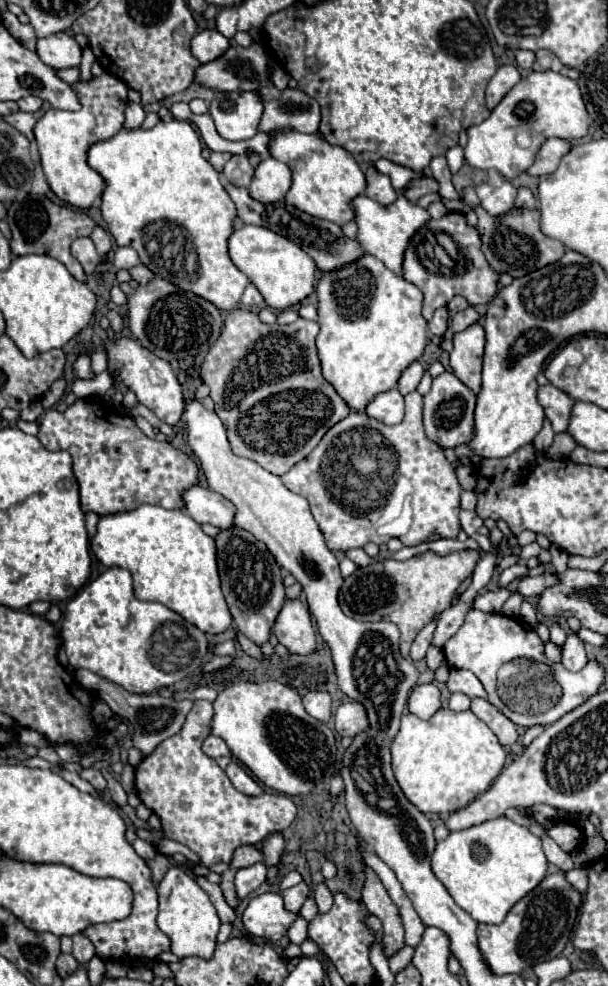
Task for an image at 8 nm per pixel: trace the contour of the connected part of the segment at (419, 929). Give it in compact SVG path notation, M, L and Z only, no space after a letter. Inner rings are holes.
M365 850L365 852L363 852L363 858L365 858L365 862L371 866L371 870L381 878L381 882L383 882L383 886L387 888L391 900L393 900L395 906L399 908L401 918L403 918L403 926L405 926L405 942L407 942L407 946L417 946L419 940L421 940L421 936L423 936L425 926L423 926L423 922L419 920L419 916L417 916L417 912L415 912L411 900L409 900L407 894L403 892L399 880L395 878L395 872L393 872L373 850Z

